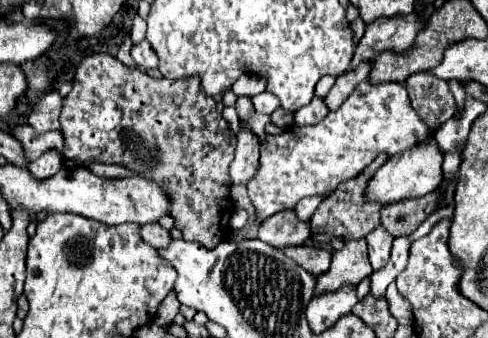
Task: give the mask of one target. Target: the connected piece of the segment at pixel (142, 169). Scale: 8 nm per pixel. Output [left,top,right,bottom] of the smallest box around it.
[60,54,236,248]

